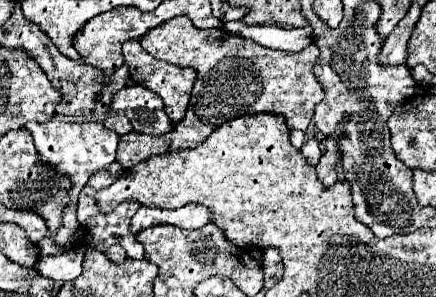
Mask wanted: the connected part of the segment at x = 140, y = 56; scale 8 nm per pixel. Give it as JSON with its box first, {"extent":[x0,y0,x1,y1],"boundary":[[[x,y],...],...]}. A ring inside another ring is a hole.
{"extent":[123,41,195,123],"boundary":[[[127,41],[123,45],[123,57],[125,57],[125,63],[129,65],[129,77],[155,91],[161,99],[163,99],[163,105],[165,105],[165,113],[169,115],[169,119],[173,123],[181,121],[183,115],[185,115],[185,109],[187,109],[187,103],[189,103],[189,97],[191,97],[191,87],[193,87],[193,81],[195,81],[195,71],[189,69],[189,67],[177,67],[177,65],[171,65],[171,63],[165,63],[165,61],[159,61],[155,57],[151,57],[141,45],[139,41]]]}

